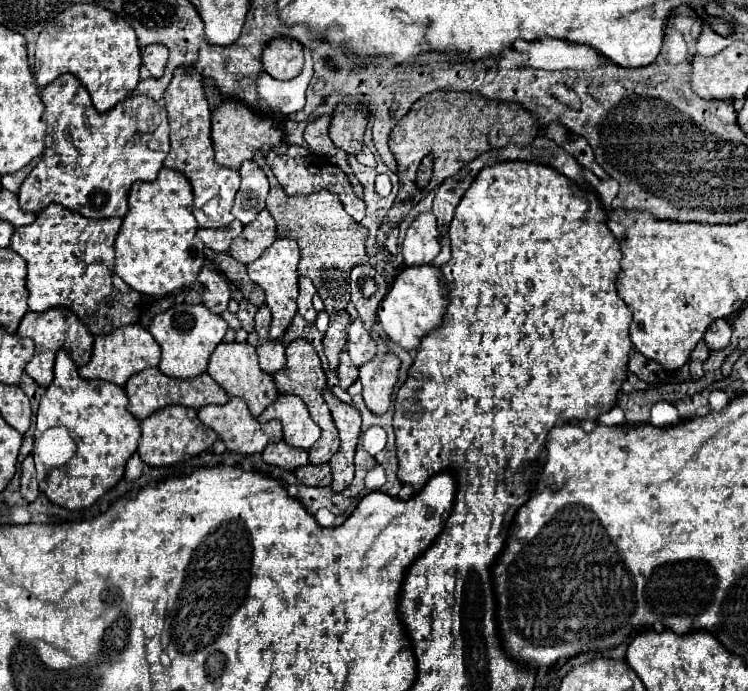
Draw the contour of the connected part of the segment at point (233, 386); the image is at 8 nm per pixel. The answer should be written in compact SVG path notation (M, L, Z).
M220 343L214 353L210 355L210 363L208 363L208 375L226 389L226 393L230 397L242 397L250 409L250 413L254 417L258 417L270 403L276 401L278 397L278 389L274 385L272 375L264 373L258 365L258 355L256 349L248 343Z

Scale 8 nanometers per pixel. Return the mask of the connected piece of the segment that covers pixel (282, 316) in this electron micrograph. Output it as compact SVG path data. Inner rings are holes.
M276 239L256 261L248 265L248 277L258 283L266 293L266 305L272 311L270 323L270 337L280 339L288 325L296 315L296 297L298 297L298 261L300 251L294 239Z

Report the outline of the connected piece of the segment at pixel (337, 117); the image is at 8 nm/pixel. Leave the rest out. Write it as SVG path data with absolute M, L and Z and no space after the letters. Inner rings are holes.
M338 103L332 113L330 139L346 153L358 153L362 149L362 135L368 123L370 111L366 107L352 107L350 103Z

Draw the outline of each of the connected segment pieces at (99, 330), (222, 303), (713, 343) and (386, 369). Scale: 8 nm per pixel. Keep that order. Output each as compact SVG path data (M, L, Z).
M58 203L48 205L36 215L36 221L18 227L10 247L28 263L30 311L42 313L56 305L68 307L88 327L92 335L104 335L112 329L136 323L140 317L142 295L128 287L114 273L114 239L122 219L86 219Z
M204 267L198 275L198 281L194 283L194 289L202 295L202 303L216 315L226 311L230 301L230 289L226 283L226 277L222 273L216 273L208 267Z
M716 319L714 323L708 325L708 331L704 335L704 341L708 343L710 349L724 349L730 343L732 329L726 319Z
M392 351L376 355L372 361L360 367L360 381L364 385L362 391L364 403L372 413L376 415L386 413L394 385L398 381L398 369L400 359Z

